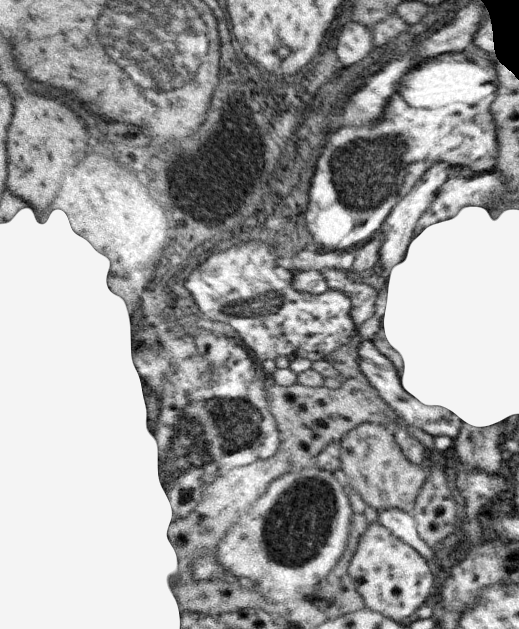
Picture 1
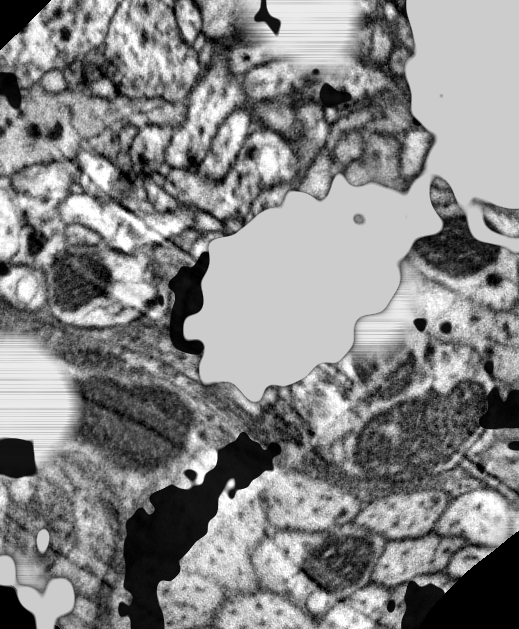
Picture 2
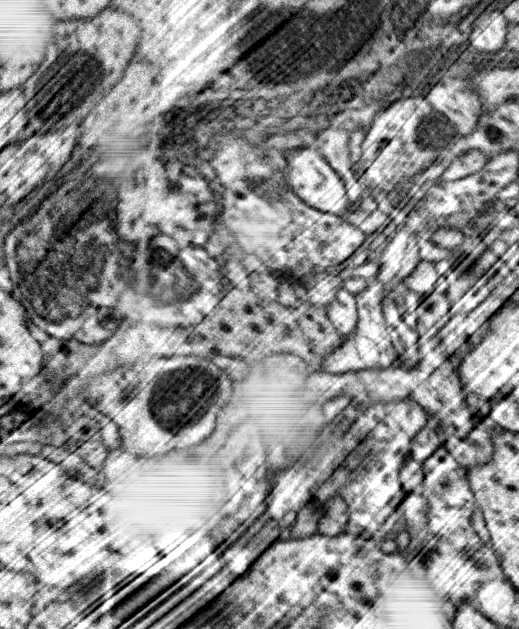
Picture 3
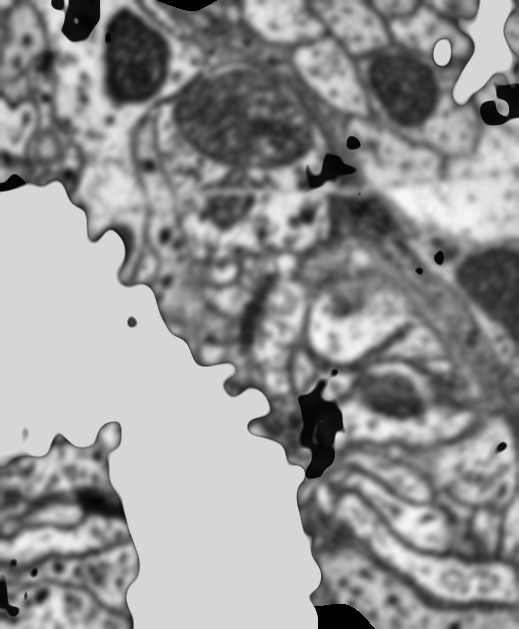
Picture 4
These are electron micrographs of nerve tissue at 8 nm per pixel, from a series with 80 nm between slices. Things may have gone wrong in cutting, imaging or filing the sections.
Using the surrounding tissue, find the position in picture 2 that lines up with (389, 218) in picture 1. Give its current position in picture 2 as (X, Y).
(118, 242)

